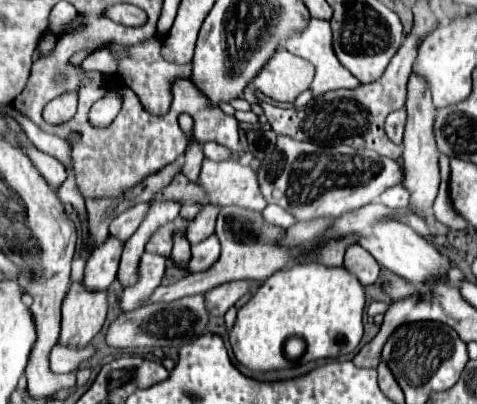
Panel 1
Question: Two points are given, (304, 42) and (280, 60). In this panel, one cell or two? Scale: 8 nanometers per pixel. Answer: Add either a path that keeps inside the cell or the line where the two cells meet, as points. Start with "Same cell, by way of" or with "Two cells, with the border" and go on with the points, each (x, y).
Two cells, with the border (281, 47), (285, 48), (289, 53), (293, 53), (293, 55), (306, 59), (313, 65), (314, 77), (309, 90)

